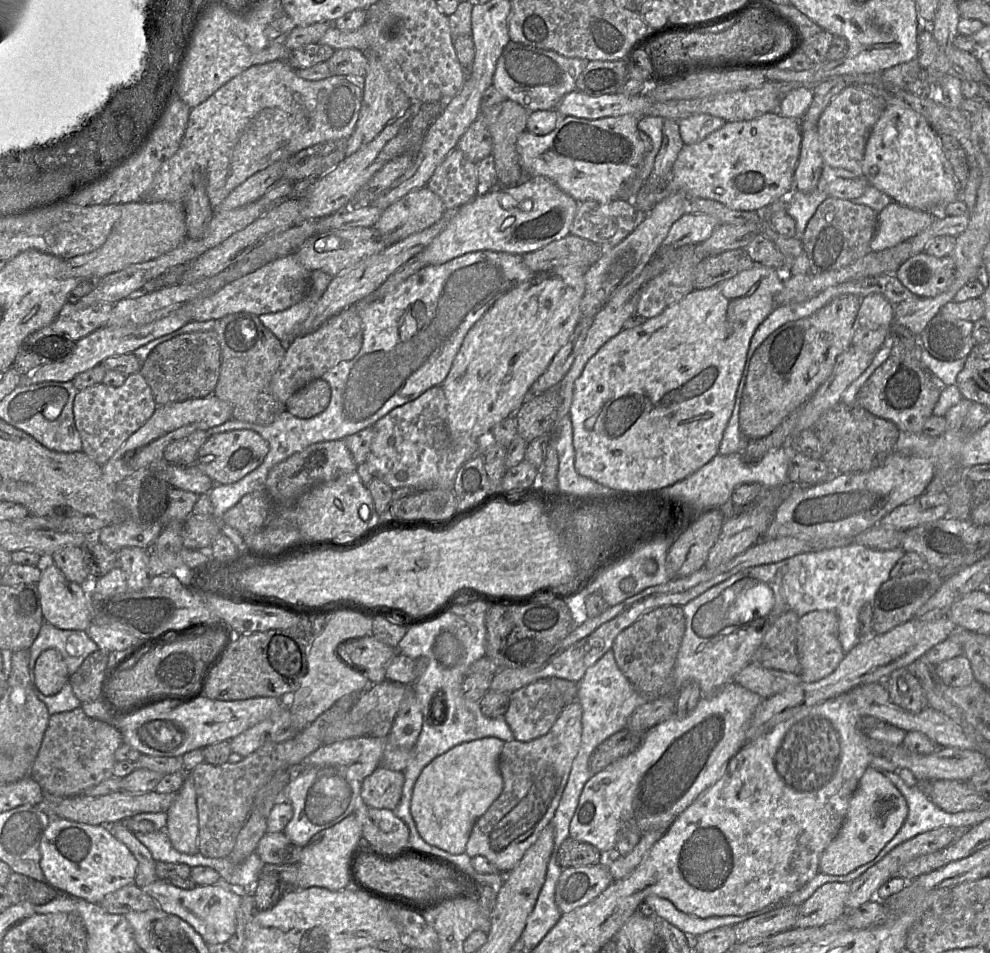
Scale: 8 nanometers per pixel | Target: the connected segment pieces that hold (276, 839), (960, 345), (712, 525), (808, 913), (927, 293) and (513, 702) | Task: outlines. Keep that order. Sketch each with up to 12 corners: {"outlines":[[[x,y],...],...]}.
{"outlines":[[[266,832],[255,853],[264,864],[297,864],[302,847]],[[937,314],[920,334],[935,358],[966,358],[974,323]],[[706,511],[666,558],[671,580],[704,567],[726,518]],[[827,883],[798,907],[795,928],[846,915],[850,883]],[[920,252],[895,275],[921,298],[944,292],[954,273],[951,255]],[[551,680],[510,694],[504,718],[514,740],[550,731],[564,709]]]}

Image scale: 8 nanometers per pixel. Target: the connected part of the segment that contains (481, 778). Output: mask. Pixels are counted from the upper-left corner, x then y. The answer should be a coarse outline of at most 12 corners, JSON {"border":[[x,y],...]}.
{"border":[[504,741],[458,744],[418,777],[421,837],[465,853],[503,790]]}

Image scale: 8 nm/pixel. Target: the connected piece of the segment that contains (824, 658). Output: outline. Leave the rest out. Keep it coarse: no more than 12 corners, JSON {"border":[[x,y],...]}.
{"border":[[819,610],[799,618],[802,683],[830,675],[845,653],[838,618]]}

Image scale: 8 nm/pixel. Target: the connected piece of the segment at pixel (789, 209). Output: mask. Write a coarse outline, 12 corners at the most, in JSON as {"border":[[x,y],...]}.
{"border":[[823,166],[814,191],[797,189],[783,199],[795,220],[797,236],[805,232],[818,206],[829,197],[836,178],[854,179],[844,168]]}

